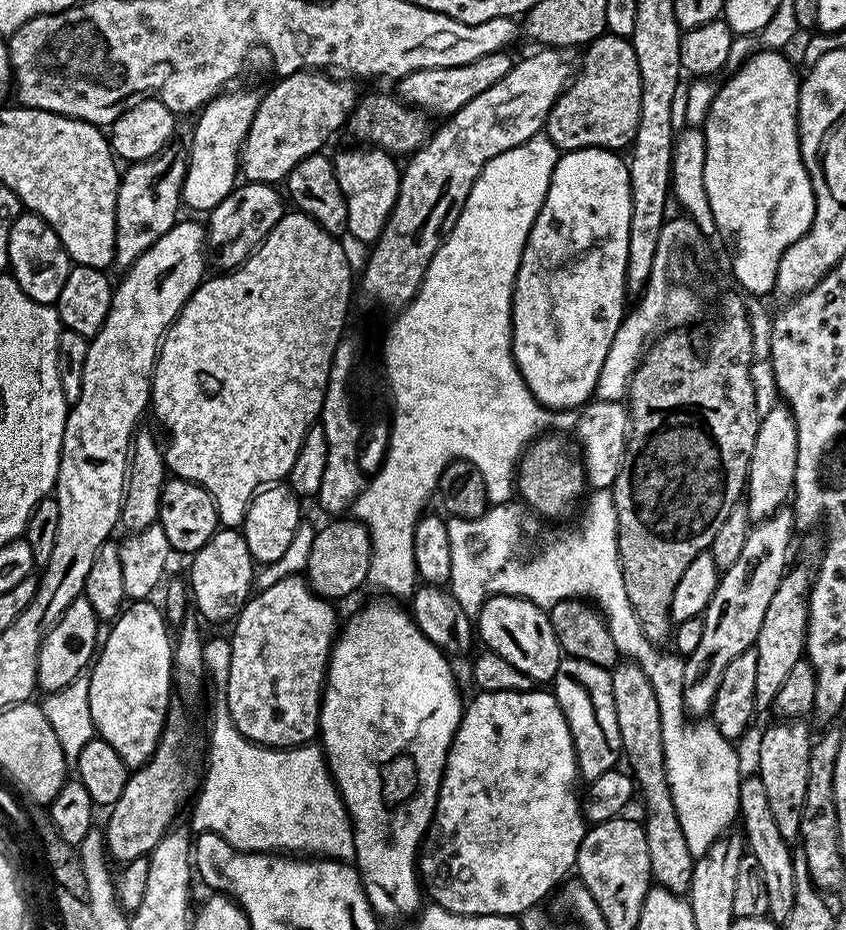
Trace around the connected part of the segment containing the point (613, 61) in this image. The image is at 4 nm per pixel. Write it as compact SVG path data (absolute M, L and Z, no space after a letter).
M605 34L588 44L582 52L582 67L564 92L554 102L548 115L546 134L557 149L572 152L575 148L627 149L638 126L638 110L642 98L642 82L638 74L638 58L634 58L631 39Z

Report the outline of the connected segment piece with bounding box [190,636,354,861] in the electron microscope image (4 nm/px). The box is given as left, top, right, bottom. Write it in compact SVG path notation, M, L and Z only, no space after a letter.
M220 636L209 637L203 646L203 662L209 692L211 690L209 750L204 785L192 812L191 827L218 834L231 848L239 848L242 852L307 854L312 858L347 861L354 829L344 799L336 788L336 781L328 771L323 751L315 743L302 744L299 748L265 748L247 740L234 726L228 704L231 649L231 641Z

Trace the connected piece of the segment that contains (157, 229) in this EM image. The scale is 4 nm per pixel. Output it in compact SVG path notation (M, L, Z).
M173 142L164 148L156 156L148 160L138 160L127 165L128 169L123 169L122 179L118 186L118 198L116 199L116 259L115 267L120 270L131 268L134 261L142 258L166 230L170 230L178 222L178 217L182 212L182 186L186 178L188 169L188 148Z

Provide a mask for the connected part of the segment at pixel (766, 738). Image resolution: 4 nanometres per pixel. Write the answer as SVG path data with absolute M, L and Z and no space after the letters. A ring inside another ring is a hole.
M803 719L791 722L776 722L760 736L760 757L756 760L763 789L766 790L771 815L778 824L782 838L794 842L802 826L802 806L806 806L806 782L810 778L810 754L814 736L808 733Z

